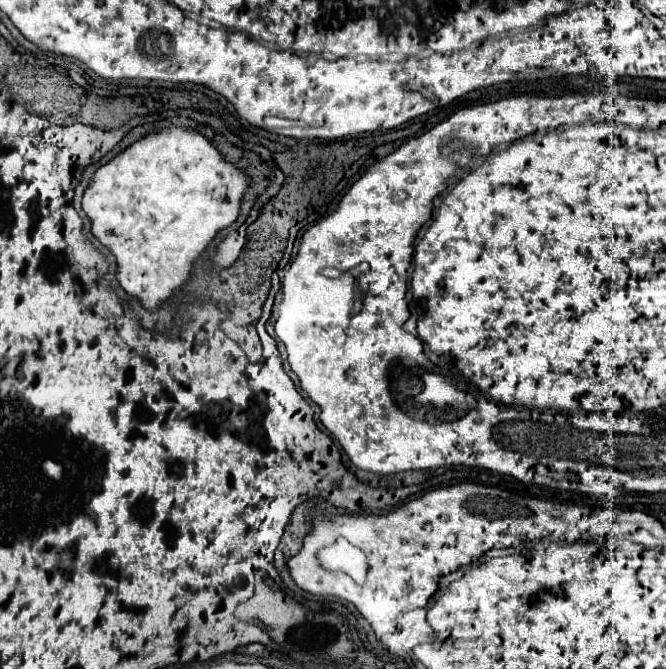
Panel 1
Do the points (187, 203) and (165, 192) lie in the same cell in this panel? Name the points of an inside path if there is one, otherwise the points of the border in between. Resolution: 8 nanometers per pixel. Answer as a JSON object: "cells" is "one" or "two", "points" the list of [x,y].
{"cells":"one","points":[[171,201]]}

